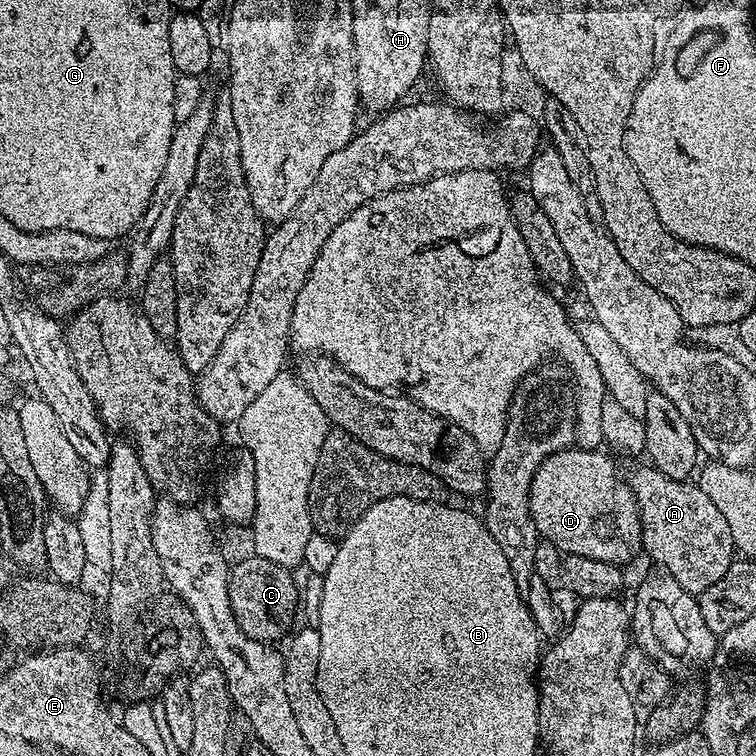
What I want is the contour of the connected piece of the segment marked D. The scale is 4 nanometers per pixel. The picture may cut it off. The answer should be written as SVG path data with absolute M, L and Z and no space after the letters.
M571 446L547 456L532 479L530 514L534 518L537 533L560 549L561 553L582 555L619 566L627 566L636 555L641 555L642 526L632 487L628 485L622 472L620 476L615 462L604 450L587 452L585 448Z

